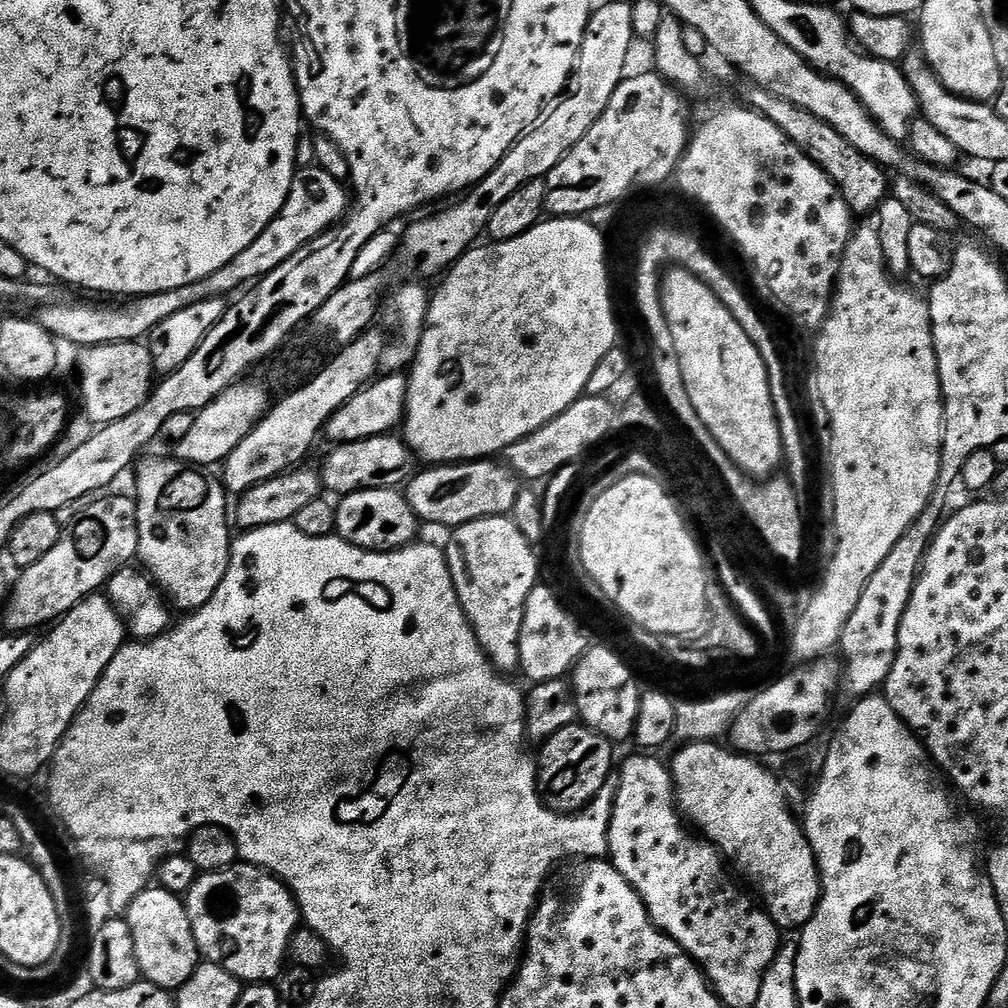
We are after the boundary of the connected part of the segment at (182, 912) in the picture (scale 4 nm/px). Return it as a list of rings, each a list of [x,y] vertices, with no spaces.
[[[149,886],[130,902],[126,913],[130,934],[134,934],[134,952],[138,954],[141,977],[165,990],[185,984],[202,962],[194,930],[190,926],[187,903],[179,895],[159,886]]]

